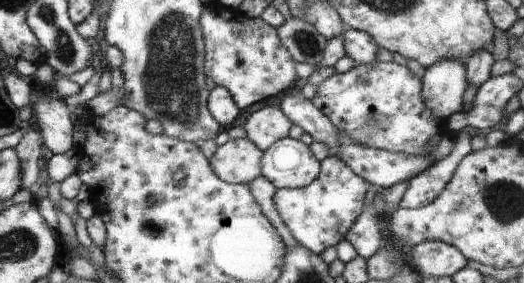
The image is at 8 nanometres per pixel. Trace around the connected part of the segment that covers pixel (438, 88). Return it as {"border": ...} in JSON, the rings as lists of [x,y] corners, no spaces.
{"border":[[[440,60],[424,70],[422,76],[422,101],[438,118],[448,120],[461,112],[463,96],[467,89],[466,64],[460,60]]]}

